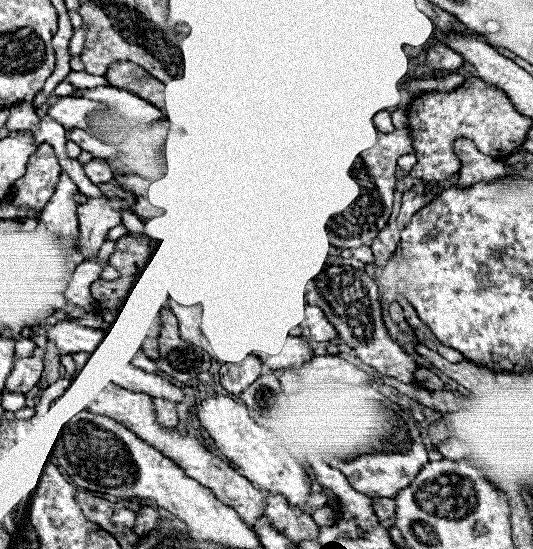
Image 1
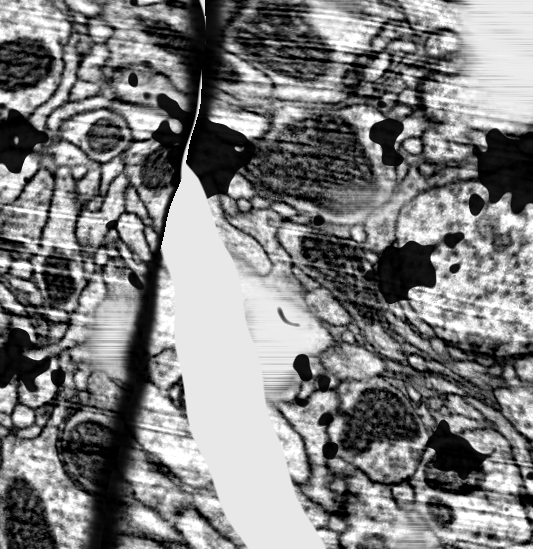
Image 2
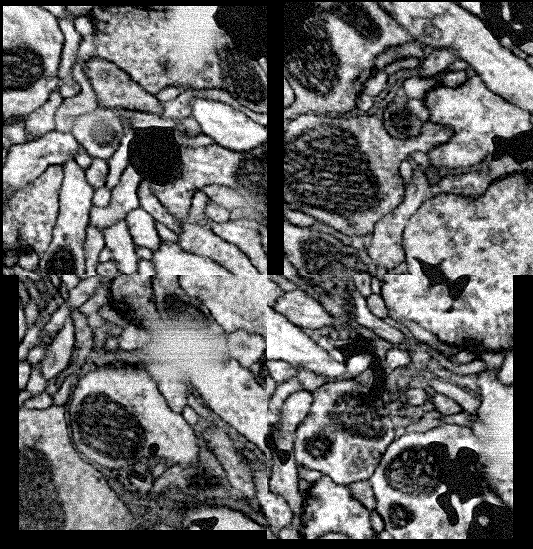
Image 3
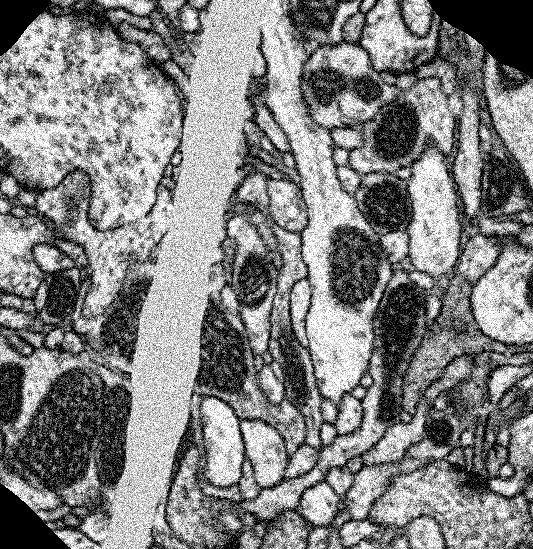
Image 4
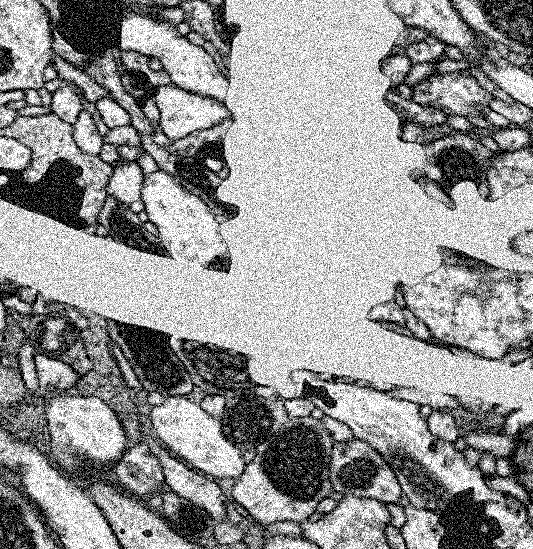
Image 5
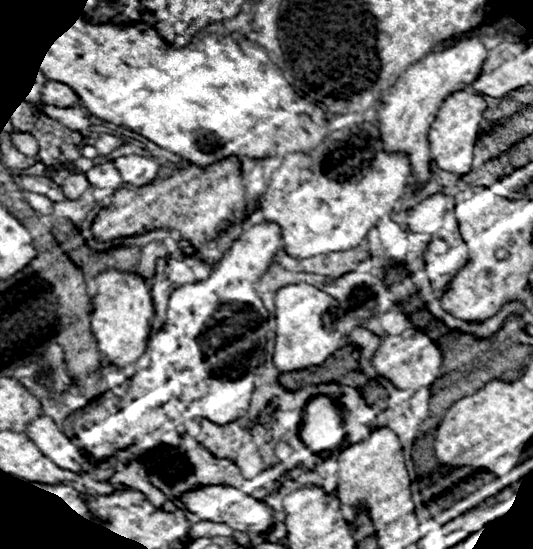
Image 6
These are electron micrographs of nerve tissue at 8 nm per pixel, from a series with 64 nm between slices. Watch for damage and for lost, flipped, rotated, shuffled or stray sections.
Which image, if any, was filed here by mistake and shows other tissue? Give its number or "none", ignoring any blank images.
6

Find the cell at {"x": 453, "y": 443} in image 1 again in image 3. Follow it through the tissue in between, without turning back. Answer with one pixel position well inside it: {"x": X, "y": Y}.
{"x": 462, "y": 419}

